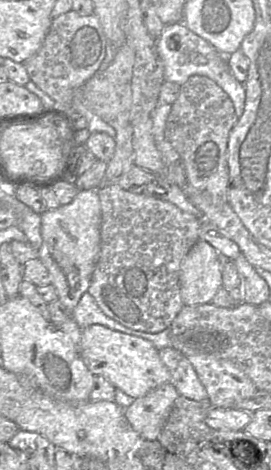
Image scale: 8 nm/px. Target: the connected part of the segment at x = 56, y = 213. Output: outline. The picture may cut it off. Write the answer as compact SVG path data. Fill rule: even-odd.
M81 190L73 201L41 214L42 245L38 258L47 268L58 300L68 312L74 310L87 292L101 249L101 205L97 190Z

